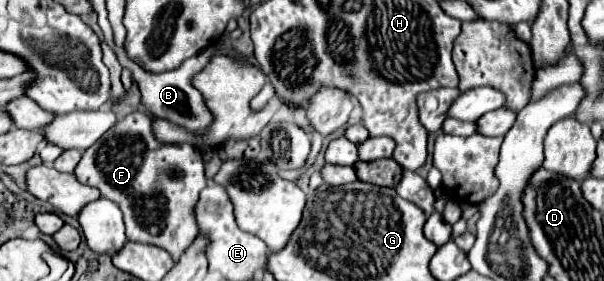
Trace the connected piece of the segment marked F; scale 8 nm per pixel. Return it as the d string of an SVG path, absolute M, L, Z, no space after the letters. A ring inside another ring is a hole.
M141 111L117 121L113 129L93 143L83 153L75 175L81 183L97 187L103 197L119 205L129 241L161 247L179 261L199 233L191 211L195 211L199 191L207 185L201 151L187 143L159 143L151 131L151 119Z

